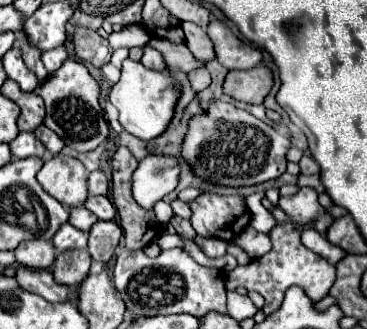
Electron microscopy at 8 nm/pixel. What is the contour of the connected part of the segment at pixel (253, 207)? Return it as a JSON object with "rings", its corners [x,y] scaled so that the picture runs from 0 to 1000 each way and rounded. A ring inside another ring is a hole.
{"rings":[[[698,587],[698,593],[670,599],[670,623],[676,623],[676,635],[681,635],[681,684],[687,684],[698,702],[730,708],[730,702],[747,690],[752,672],[747,672],[741,653],[730,647],[730,635],[714,629],[708,605],[714,605],[714,587]]]}

